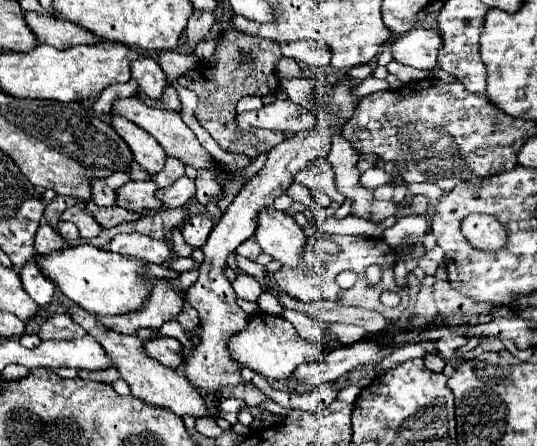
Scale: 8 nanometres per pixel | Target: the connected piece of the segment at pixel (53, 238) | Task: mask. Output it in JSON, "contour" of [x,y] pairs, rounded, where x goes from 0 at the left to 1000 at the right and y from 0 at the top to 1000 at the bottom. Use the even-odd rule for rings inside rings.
{"contour":[[[76,502],[69,525],[65,525],[65,547],[61,552],[73,570],[91,570],[99,561],[121,556],[121,538],[91,502]]]}

